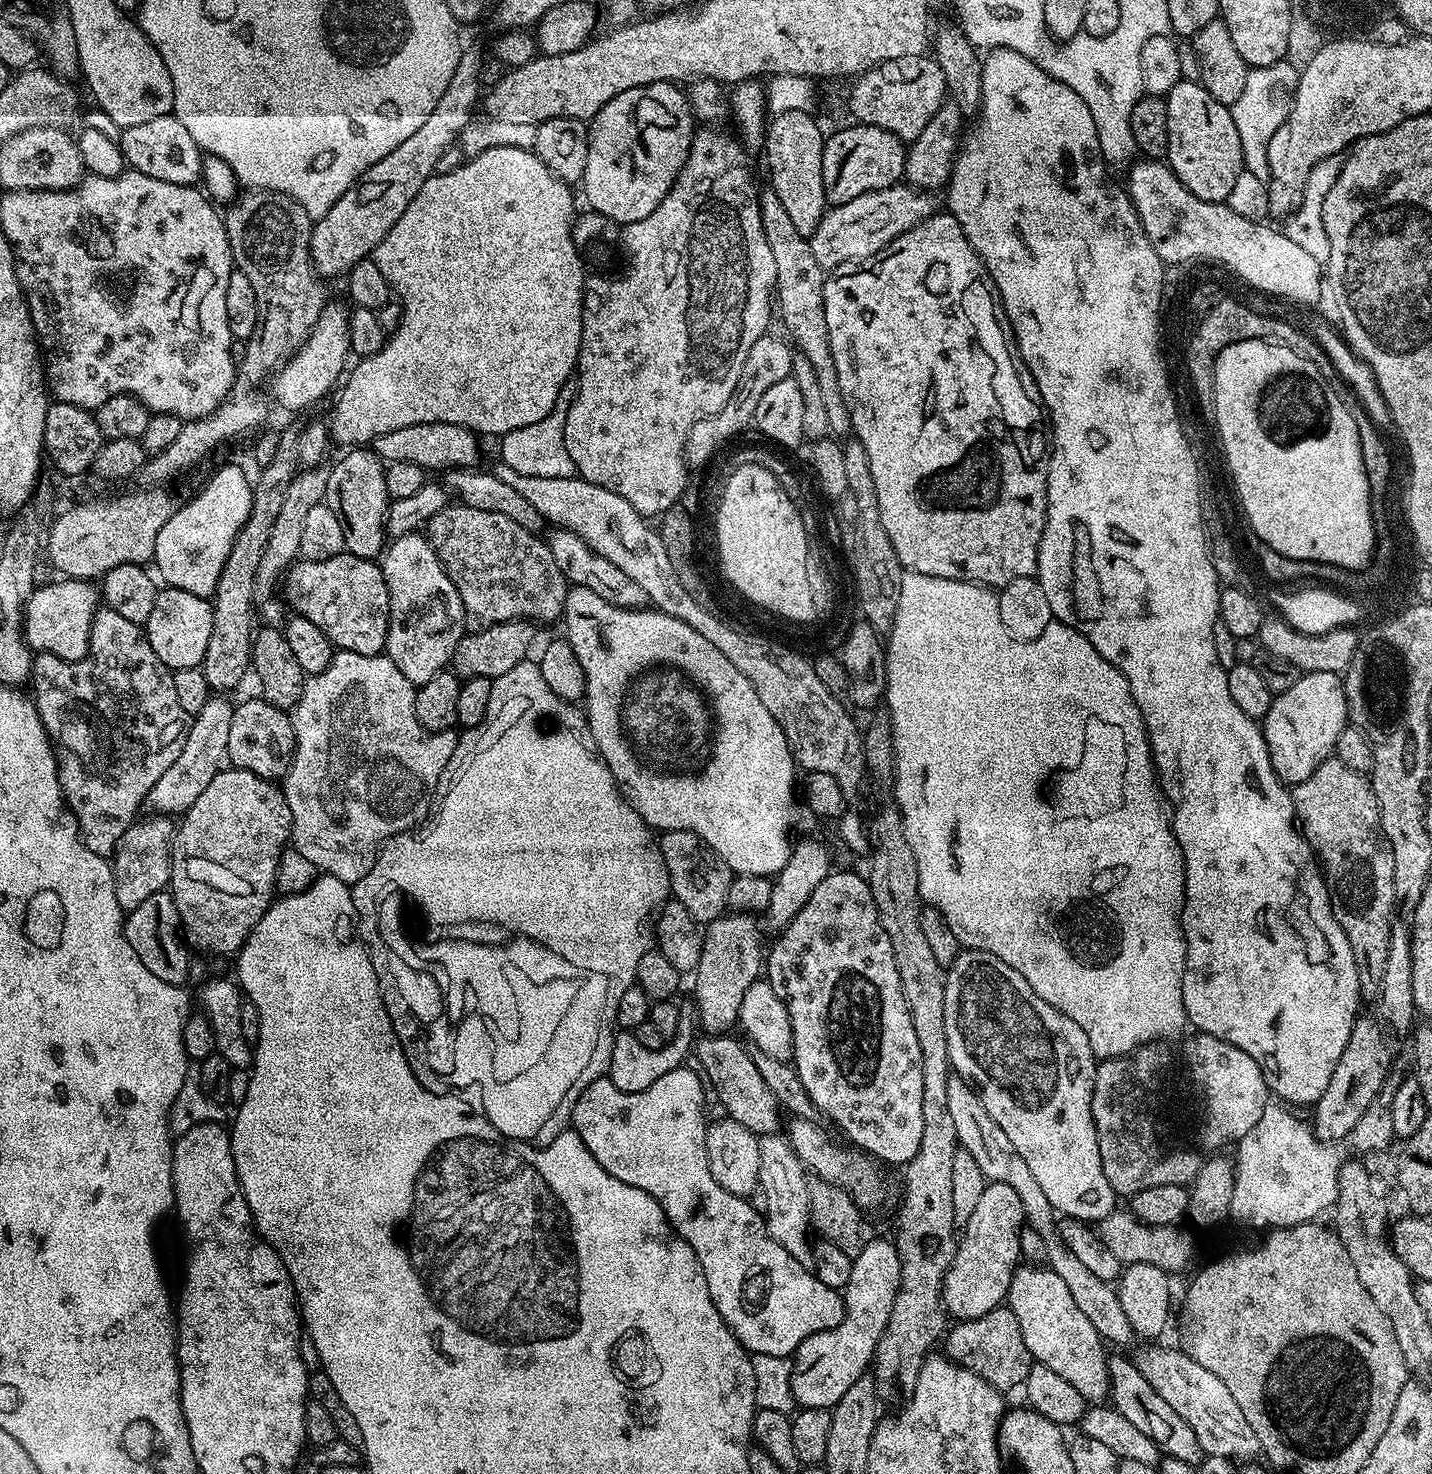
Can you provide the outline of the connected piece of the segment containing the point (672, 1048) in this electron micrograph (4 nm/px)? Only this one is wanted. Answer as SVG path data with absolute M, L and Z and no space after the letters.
M681 999L679 1006L680 1027L677 1028L676 1035L664 1043L662 1050L650 1050L647 1046L642 1046L642 1042L638 1042L635 1031L620 1030L615 1033L612 1039L613 1050L609 1055L609 1066L606 1076L614 1086L618 1086L618 1090L623 1092L641 1092L646 1090L650 1086L654 1086L654 1082L658 1082L658 1078L663 1078L666 1074L670 1074L670 1070L681 1067L687 1061L684 1060L687 1056L689 1059L690 1053L694 1048L694 1041L698 1036L696 1006L691 999Z

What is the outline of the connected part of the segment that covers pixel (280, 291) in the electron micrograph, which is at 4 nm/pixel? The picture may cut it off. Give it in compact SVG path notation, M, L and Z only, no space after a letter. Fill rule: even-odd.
M248 190L237 195L227 208L228 213L225 211L222 219L226 238L230 242L232 262L239 272L250 278L250 286L254 286L254 298L258 298L258 322L254 326L254 334L250 334L247 341L246 358L237 367L231 392L210 414L185 422L178 438L174 438L174 442L170 442L162 454L145 459L144 466L138 473L138 480L144 486L168 486L175 476L190 471L195 464L202 463L215 448L222 447L224 440L236 440L247 432L255 433L261 427L259 424L268 416L268 404L264 401L263 394L252 392L252 388L258 387L264 379L267 381L303 347L324 308L330 303L328 292L324 289L325 281L316 275L316 269L312 266L310 238L314 220L306 214L306 210L302 210L298 201L281 192Z

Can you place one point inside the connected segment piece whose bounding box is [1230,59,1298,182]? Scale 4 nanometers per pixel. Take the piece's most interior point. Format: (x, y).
(1264, 104)

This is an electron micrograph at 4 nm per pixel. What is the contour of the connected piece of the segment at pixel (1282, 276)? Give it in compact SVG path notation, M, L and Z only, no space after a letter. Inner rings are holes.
M1140 158L1128 170L1128 198L1136 207L1140 225L1144 227L1150 246L1165 265L1184 266L1184 256L1190 256L1193 260L1200 255L1220 256L1221 262L1232 264L1236 272L1244 272L1244 277L1252 280L1252 284L1260 284L1260 288L1272 288L1272 292L1282 292L1284 296L1296 296L1296 306L1312 306L1317 303L1315 300L1320 296L1320 288L1322 292L1322 265L1314 262L1314 258L1305 254L1295 242L1290 242L1288 235L1279 227L1271 228L1271 223L1241 218L1228 208L1227 203L1211 204L1198 198L1172 173L1167 163Z

